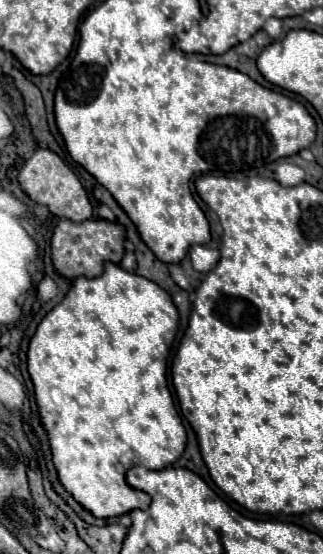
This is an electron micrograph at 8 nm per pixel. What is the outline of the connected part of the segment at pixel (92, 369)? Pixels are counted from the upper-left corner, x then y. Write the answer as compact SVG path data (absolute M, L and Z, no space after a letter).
M108 262L102 276L98 276L98 278L84 278L84 276L76 278L72 288L70 288L70 292L64 296L64 300L60 304L56 304L42 318L42 322L36 328L36 334L30 340L30 346L28 346L28 372L30 372L30 378L34 382L36 404L40 406L42 424L46 426L48 436L50 436L52 460L54 460L54 466L58 470L58 478L64 484L64 488L84 508L88 508L98 518L122 516L122 514L128 514L128 512L132 512L136 508L146 510L150 506L150 494L146 494L142 490L136 490L136 488L130 488L126 484L126 470L130 466L134 466L134 464L142 464L142 466L152 468L152 470L162 470L168 464L176 462L182 456L182 452L184 452L186 430L184 430L182 420L180 420L180 416L178 416L178 412L174 408L174 400L172 400L172 394L170 394L168 382L166 382L166 358L168 358L170 346L172 346L172 342L176 338L178 320L180 320L180 314L178 314L178 310L176 310L176 306L174 306L174 302L172 302L172 298L170 298L170 294L166 290L162 290L156 282L152 282L148 278L142 278L142 276L138 276L134 272L124 270L118 264Z

